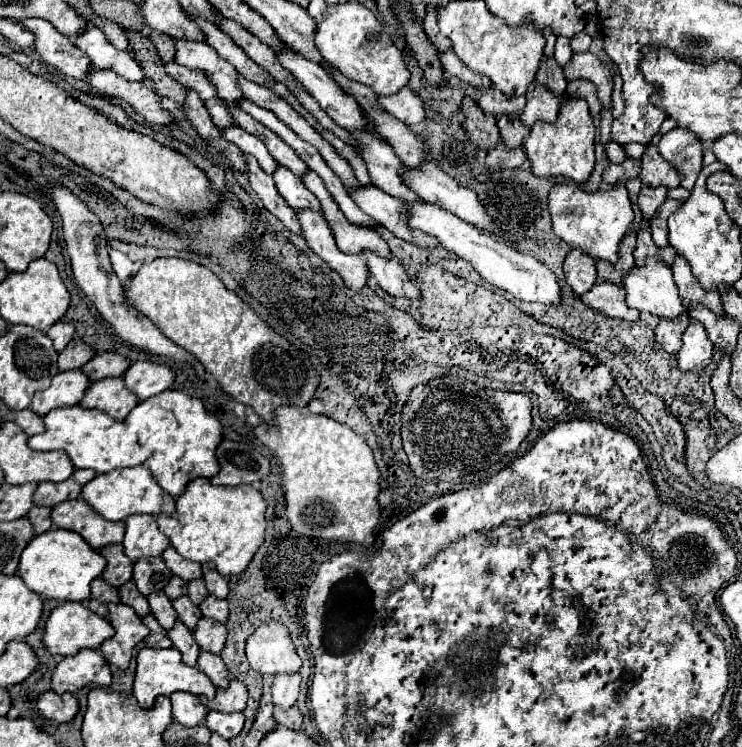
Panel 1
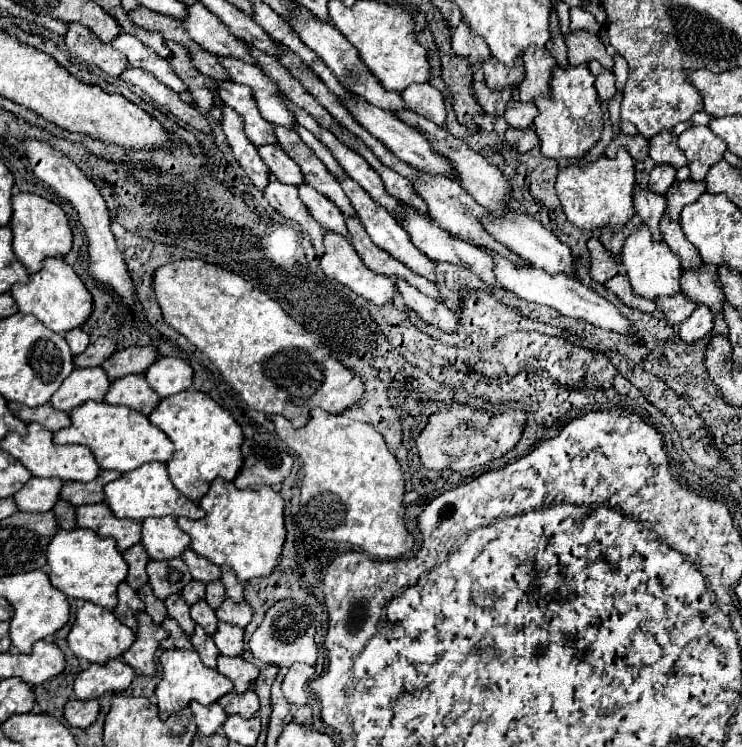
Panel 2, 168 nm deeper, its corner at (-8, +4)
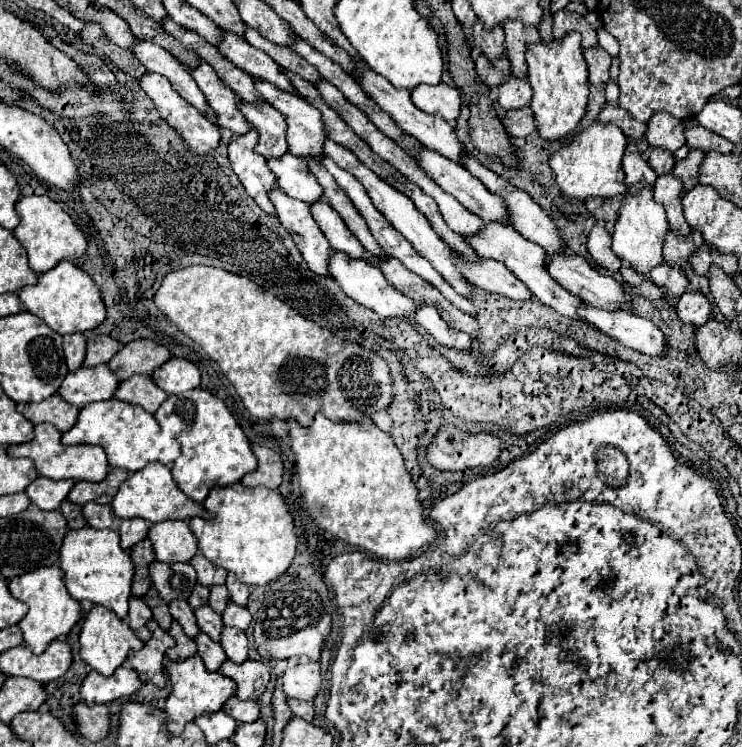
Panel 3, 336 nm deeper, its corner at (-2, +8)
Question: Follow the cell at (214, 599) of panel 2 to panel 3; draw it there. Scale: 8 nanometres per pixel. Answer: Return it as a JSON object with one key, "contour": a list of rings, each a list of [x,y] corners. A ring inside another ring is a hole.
{"contour":[[[213,586],[211,588],[211,596],[209,596],[209,606],[215,610],[215,612],[223,612],[225,606],[229,604],[229,592],[225,586]]]}

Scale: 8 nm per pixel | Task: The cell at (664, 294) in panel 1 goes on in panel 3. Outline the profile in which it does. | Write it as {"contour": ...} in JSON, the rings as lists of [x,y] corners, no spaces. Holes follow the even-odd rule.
{"contour":[[[637,182],[627,188],[625,198],[621,200],[619,218],[615,222],[615,232],[613,232],[613,252],[637,272],[647,274],[649,268],[663,262],[661,248],[667,228],[669,224],[665,218],[665,208],[653,200],[651,186],[647,182]]]}

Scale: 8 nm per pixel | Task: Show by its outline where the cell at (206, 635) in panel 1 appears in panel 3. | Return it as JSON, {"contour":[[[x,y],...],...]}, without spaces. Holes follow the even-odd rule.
{"contour":[[[223,628],[221,646],[223,646],[227,658],[233,660],[235,664],[241,664],[241,662],[247,660],[249,642],[247,642],[245,632],[241,632],[241,630],[237,630],[237,628]]]}

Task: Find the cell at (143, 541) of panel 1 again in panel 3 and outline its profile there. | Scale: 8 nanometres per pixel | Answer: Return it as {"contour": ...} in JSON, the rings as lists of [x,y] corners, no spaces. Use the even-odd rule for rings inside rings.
{"contour":[[[183,520],[153,524],[149,530],[149,540],[153,540],[157,560],[167,564],[189,562],[199,550],[195,534]]]}

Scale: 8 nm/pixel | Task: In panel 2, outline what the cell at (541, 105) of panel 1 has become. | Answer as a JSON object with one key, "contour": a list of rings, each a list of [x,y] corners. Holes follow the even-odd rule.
{"contour":[[[531,48],[531,52],[525,52],[523,62],[525,62],[525,80],[519,86],[521,102],[535,102],[537,96],[549,96],[553,78],[551,72],[557,66],[555,58],[551,58],[551,54],[545,48],[543,50]]]}

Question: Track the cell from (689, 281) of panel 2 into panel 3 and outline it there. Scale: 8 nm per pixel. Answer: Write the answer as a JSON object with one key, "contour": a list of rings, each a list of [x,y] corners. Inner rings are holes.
{"contour":[[[669,228],[665,242],[663,242],[663,258],[669,266],[683,268],[689,262],[689,252],[695,252],[697,246],[701,246],[701,244],[703,244],[703,238],[701,238],[699,230],[691,228],[691,234],[683,236]]]}

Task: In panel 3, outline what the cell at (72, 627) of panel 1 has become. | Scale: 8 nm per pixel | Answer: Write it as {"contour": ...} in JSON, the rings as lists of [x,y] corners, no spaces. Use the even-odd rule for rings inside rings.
{"contour":[[[93,606],[93,610],[87,614],[79,642],[81,642],[81,658],[103,676],[111,676],[127,660],[127,654],[131,650],[143,648],[143,642],[133,634],[129,624],[103,606]]]}

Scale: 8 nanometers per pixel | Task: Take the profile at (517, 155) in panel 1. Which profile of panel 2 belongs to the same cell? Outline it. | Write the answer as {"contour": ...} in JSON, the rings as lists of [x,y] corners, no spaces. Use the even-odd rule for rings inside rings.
{"contour":[[[507,128],[505,132],[505,142],[515,148],[517,152],[525,154],[531,148],[537,146],[537,134],[533,128],[525,128],[525,130],[517,130],[517,128]]]}

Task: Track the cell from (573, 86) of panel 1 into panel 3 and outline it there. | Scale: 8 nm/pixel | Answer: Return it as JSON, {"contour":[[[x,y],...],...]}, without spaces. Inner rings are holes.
{"contour":[[[597,44],[597,48],[585,50],[585,60],[589,66],[589,82],[599,84],[609,80],[609,66],[611,66],[611,56]]]}

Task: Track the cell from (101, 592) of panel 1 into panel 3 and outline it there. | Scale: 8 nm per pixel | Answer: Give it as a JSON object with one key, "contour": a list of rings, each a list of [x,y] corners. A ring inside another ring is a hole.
{"contour":[[[131,598],[129,600],[129,616],[127,616],[127,620],[129,620],[129,626],[133,628],[133,632],[139,636],[139,640],[143,640],[143,642],[147,642],[149,638],[151,638],[151,632],[149,632],[149,628],[147,628],[147,622],[153,618],[153,614],[151,614],[151,610],[149,610],[149,606],[141,600],[141,598]]]}

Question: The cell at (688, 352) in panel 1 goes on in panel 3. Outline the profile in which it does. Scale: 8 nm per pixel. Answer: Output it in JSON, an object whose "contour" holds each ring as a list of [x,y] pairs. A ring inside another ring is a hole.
{"contour":[[[687,290],[677,304],[677,314],[679,314],[681,322],[689,322],[693,326],[699,326],[709,320],[711,304],[699,290]]]}

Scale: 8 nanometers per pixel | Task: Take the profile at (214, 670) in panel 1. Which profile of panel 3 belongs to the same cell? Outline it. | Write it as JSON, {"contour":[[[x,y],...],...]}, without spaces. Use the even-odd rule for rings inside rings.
{"contour":[[[225,660],[219,672],[237,682],[239,700],[259,700],[271,680],[271,666],[257,660],[247,660],[245,664],[233,664],[231,660]]]}

